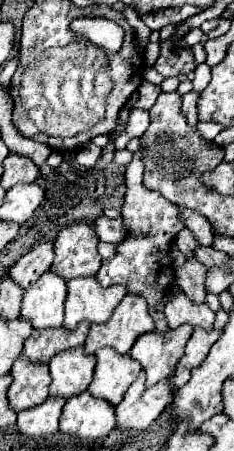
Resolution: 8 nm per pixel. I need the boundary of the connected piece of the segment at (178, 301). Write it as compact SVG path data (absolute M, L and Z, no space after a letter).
M179 294L169 300L169 304L165 306L165 316L169 320L169 328L177 328L181 324L191 324L195 328L197 326L213 328L215 320L215 312L207 306L207 302L195 304L185 294Z

